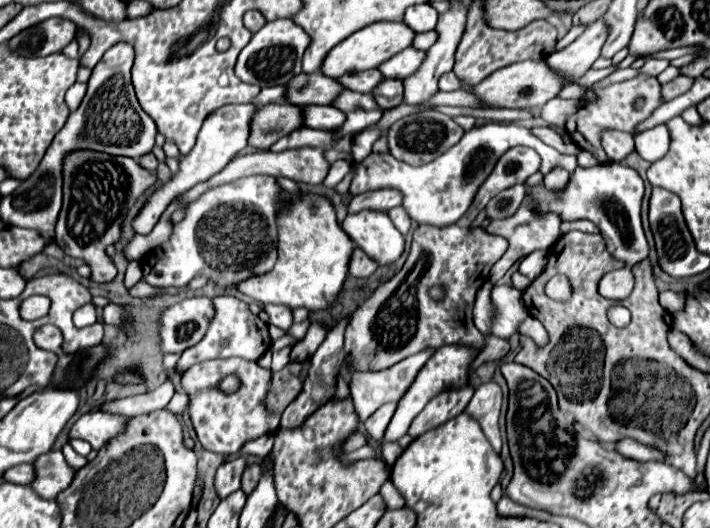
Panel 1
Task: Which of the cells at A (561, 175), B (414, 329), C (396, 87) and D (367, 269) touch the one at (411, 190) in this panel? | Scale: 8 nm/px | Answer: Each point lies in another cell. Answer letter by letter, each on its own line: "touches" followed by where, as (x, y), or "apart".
A: touches (560, 167)
B: touches (484, 182)
C: apart
D: apart

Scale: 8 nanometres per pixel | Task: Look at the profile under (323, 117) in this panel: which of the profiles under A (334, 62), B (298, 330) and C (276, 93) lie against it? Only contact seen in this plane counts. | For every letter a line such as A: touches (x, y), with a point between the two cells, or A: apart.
A: apart
B: apart
C: apart

